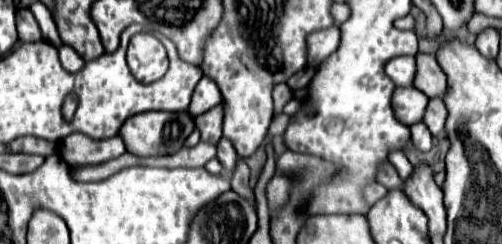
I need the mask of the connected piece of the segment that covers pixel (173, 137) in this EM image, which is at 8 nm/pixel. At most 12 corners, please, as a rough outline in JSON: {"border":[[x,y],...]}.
{"border":[[152,110],[120,128],[128,152],[178,152],[194,128],[188,110]]}

